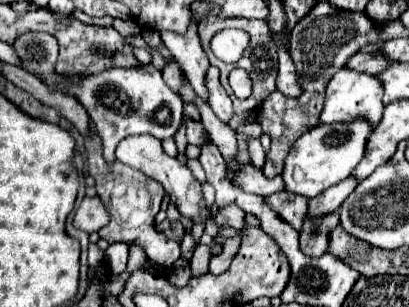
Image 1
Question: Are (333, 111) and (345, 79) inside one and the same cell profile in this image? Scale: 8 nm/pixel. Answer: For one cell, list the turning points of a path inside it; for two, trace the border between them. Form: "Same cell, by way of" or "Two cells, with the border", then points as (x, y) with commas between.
Same cell, by way of (344, 95)

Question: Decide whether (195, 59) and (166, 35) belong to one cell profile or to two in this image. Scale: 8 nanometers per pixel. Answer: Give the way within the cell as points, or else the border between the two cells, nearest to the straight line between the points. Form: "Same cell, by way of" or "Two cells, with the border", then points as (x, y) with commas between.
Same cell, by way of (181, 50)

